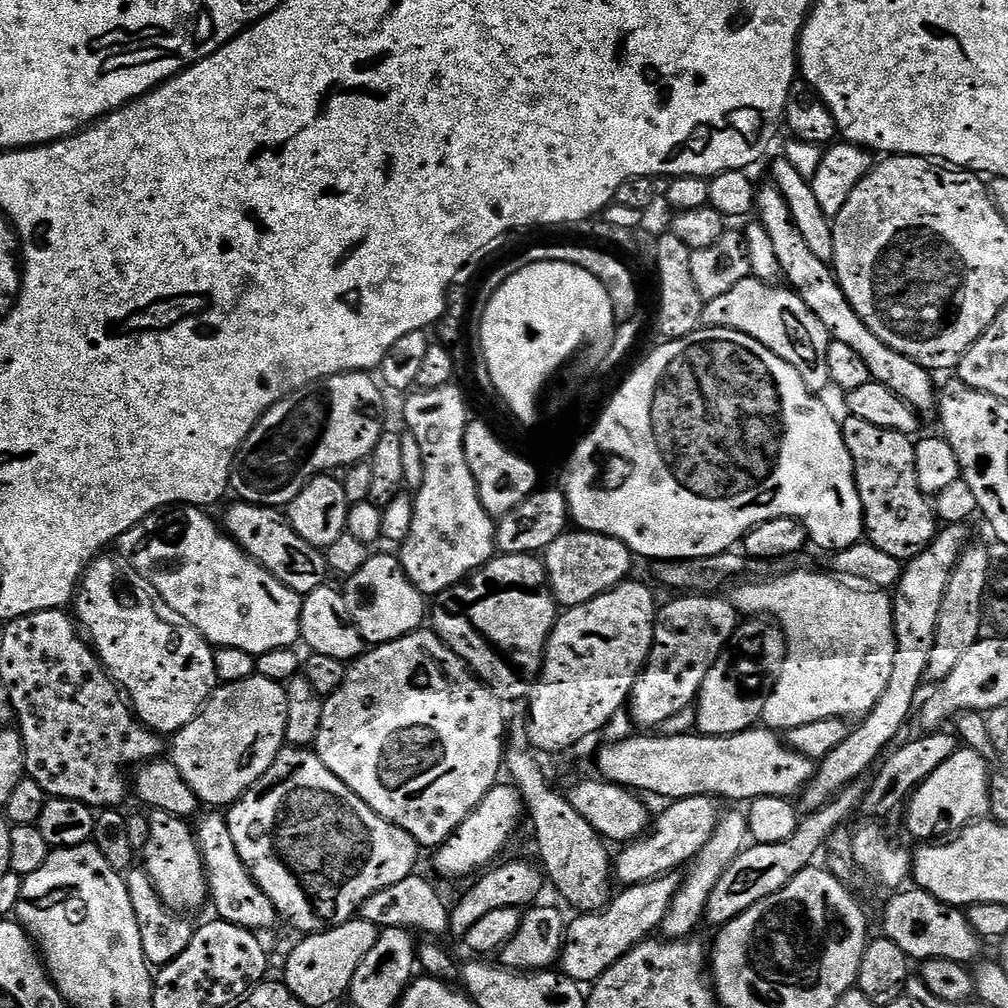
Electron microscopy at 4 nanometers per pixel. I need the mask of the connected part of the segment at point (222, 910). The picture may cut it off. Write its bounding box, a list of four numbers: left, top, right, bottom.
[194,811,278,930]

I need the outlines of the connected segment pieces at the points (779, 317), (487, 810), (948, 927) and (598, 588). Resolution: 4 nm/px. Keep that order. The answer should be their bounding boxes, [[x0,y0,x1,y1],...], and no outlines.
[[701,278,830,394],[435,782,525,876],[883,887,982,966],[542,530,634,609]]

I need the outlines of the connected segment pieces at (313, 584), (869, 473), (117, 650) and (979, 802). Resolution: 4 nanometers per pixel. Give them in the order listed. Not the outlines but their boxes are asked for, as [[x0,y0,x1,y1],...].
[[222,503,330,594],[842,416,938,560],[74,554,217,734],[907,747,991,842]]

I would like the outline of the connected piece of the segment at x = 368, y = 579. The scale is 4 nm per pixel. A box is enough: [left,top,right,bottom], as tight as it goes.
[343,555,426,646]

